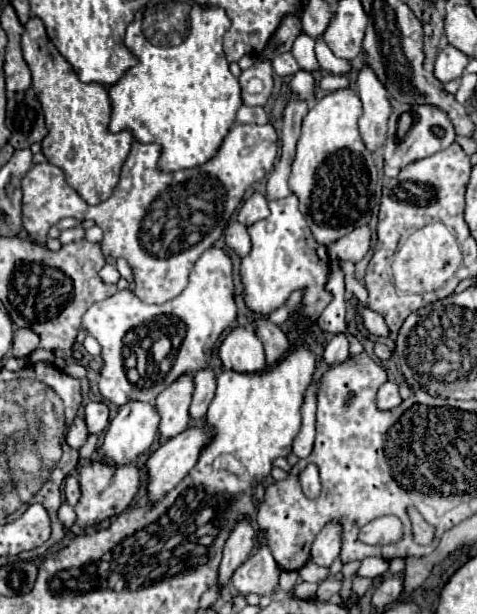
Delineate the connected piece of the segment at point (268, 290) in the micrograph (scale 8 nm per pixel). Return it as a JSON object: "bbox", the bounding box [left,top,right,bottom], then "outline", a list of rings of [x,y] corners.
{"bbox":[239,194,333,336],"outline":[[[291,194],[287,198],[273,200],[269,202],[269,208],[271,208],[269,218],[249,226],[253,248],[251,248],[251,254],[241,260],[241,268],[239,268],[243,298],[247,308],[253,314],[267,316],[275,312],[289,298],[291,292],[303,290],[301,318],[293,320],[291,326],[299,330],[297,332],[299,336],[307,336],[307,334],[313,334],[309,332],[311,326],[317,324],[319,314],[333,300],[333,294],[325,290],[325,284],[331,272],[329,260],[321,260],[321,258],[327,258],[327,254],[323,254],[325,248],[313,240],[313,234],[297,208],[297,196]]]}

